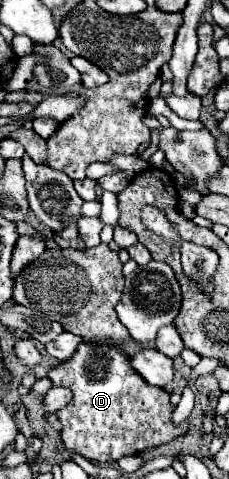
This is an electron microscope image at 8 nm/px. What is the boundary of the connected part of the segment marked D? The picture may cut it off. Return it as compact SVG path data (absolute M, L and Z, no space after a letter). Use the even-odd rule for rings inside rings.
M83 343L77 353L61 367L49 371L53 385L69 387L73 399L57 411L61 421L61 439L67 451L93 463L115 463L125 455L137 455L149 447L169 443L189 431L189 421L175 429L169 393L147 385L129 365L129 357L117 347Z

